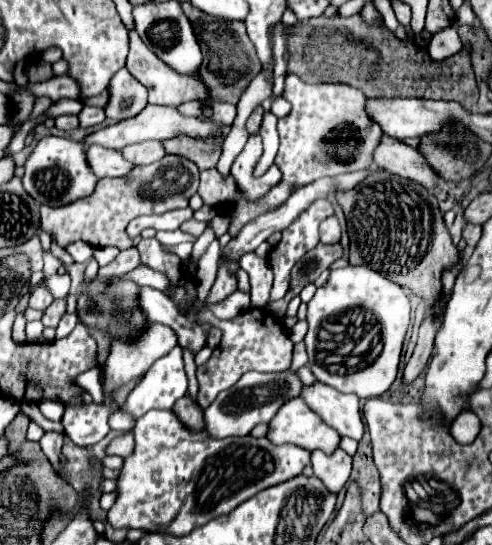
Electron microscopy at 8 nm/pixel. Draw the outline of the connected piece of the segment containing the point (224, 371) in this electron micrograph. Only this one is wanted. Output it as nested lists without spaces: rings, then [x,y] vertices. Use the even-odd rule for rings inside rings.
[[[249,308],[233,320],[217,320],[215,326],[223,332],[219,346],[213,350],[207,364],[197,368],[199,378],[199,406],[207,408],[215,396],[231,388],[245,372],[285,372],[291,366],[293,342],[287,336],[287,330],[267,312],[259,308]]]

